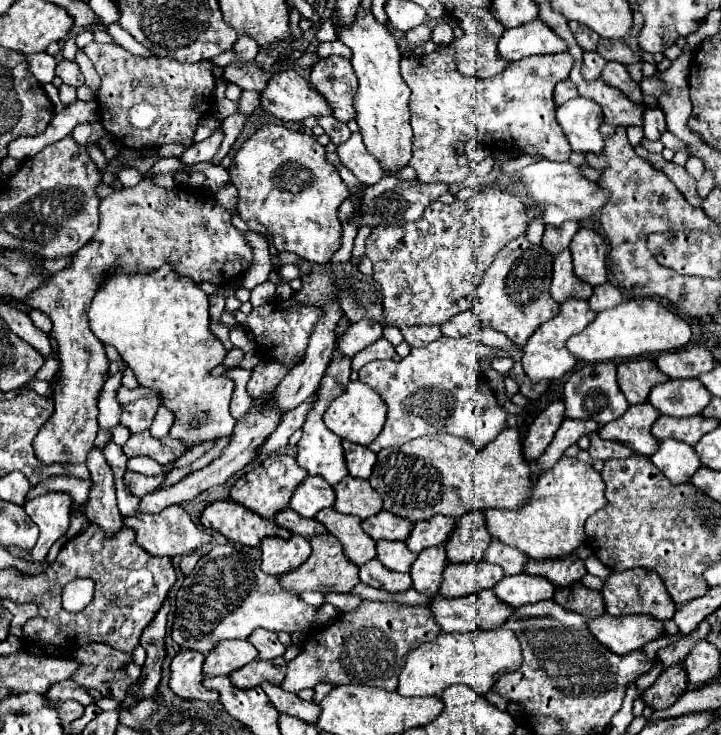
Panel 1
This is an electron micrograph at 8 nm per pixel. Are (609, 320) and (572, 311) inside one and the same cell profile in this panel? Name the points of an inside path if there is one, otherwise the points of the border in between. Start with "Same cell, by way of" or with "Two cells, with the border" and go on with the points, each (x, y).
Two cells, with the border (579, 361), (566, 347), (567, 340), (571, 336), (582, 332), (591, 324), (596, 318), (596, 313)

